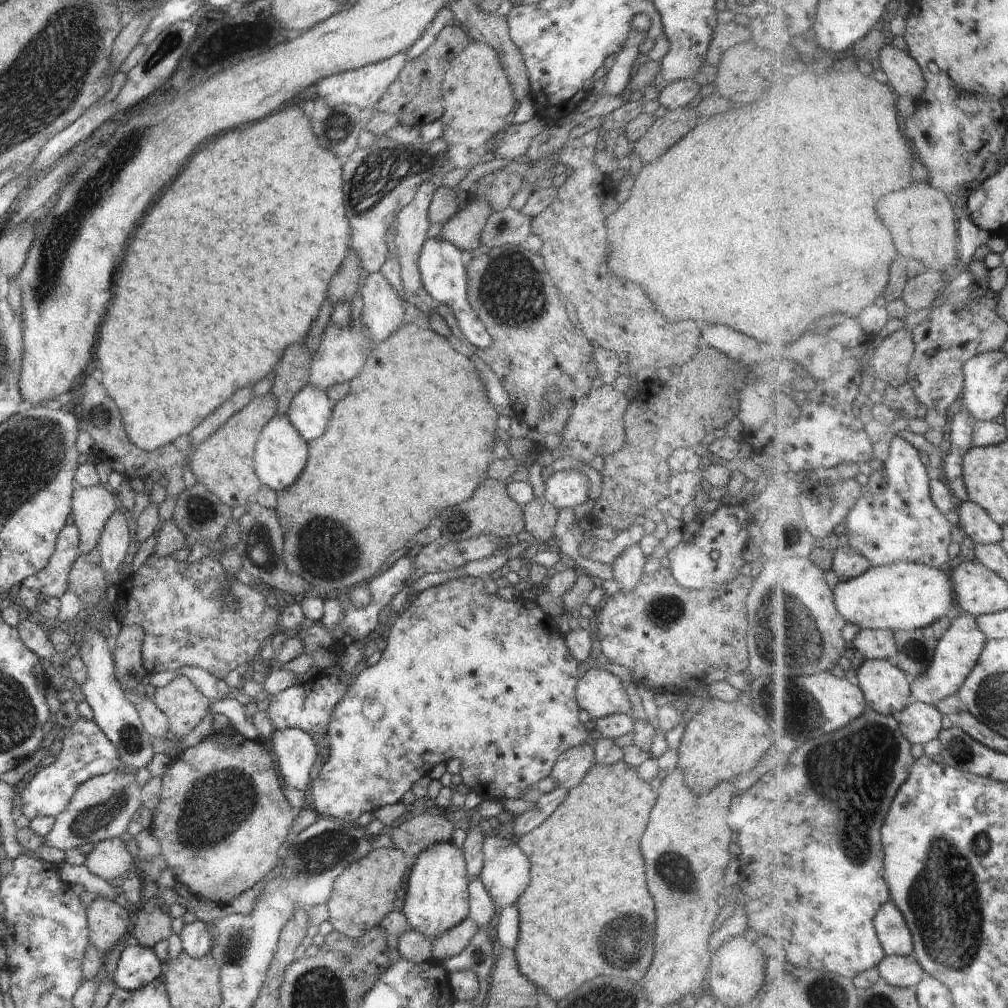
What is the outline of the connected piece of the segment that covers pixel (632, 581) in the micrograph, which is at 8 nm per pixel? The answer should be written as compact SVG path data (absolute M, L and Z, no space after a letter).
M638 543L623 550L611 564L613 578L618 581L620 591L629 591L643 575L646 557Z

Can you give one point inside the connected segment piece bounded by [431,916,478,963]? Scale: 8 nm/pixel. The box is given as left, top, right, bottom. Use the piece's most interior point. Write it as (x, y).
(451, 942)

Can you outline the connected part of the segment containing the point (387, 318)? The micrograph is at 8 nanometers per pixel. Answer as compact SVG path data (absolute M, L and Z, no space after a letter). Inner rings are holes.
M381 270L366 276L360 291L363 300L360 318L369 339L376 344L402 326L406 302Z

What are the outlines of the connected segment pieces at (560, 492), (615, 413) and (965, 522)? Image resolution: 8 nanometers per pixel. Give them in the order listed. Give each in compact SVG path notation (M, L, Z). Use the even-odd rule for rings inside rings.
M578 469L554 471L545 479L544 497L557 509L574 508L589 495L589 480Z
M610 385L592 388L571 410L565 429L560 432L561 444L551 451L554 459L574 457L583 463L589 463L595 456L605 457L616 452L625 439L624 417L630 401L620 391Z
M963 501L959 504L960 525L977 545L1001 543L1003 526L976 501Z

